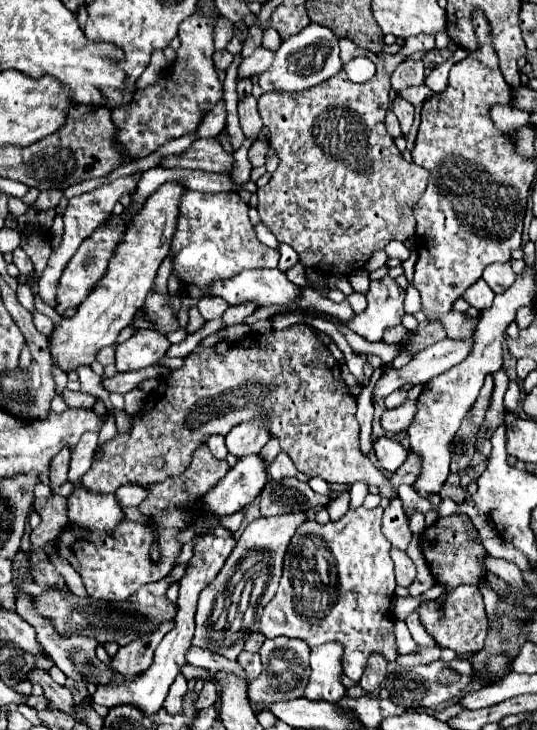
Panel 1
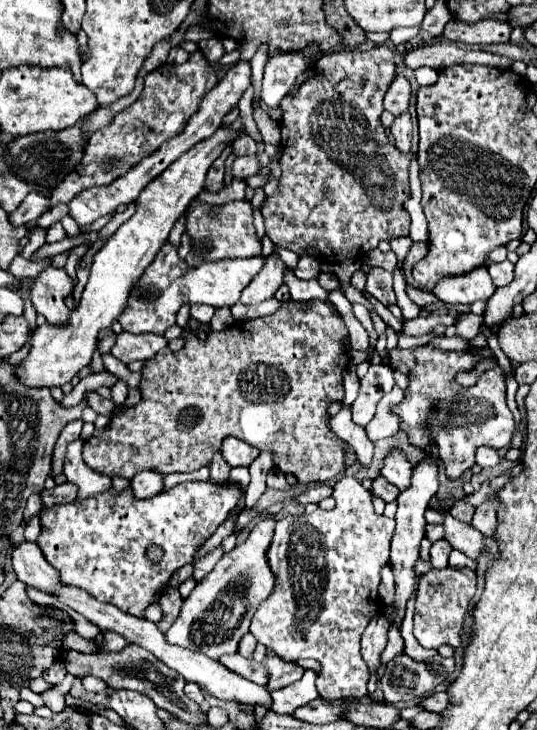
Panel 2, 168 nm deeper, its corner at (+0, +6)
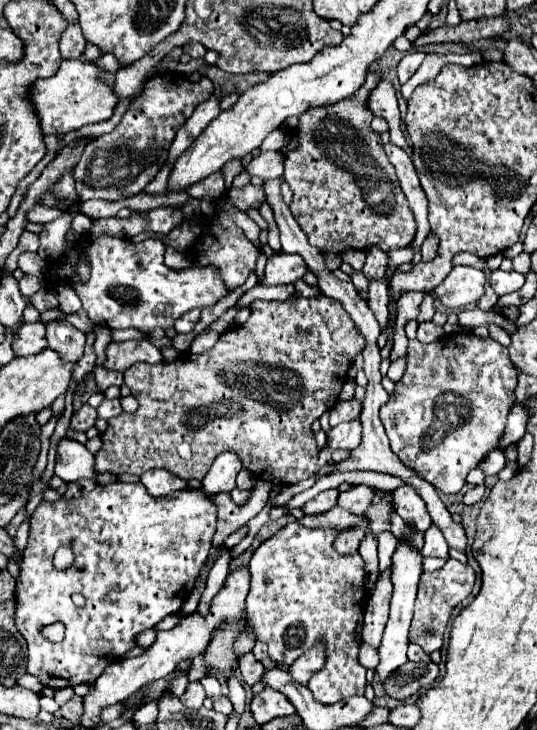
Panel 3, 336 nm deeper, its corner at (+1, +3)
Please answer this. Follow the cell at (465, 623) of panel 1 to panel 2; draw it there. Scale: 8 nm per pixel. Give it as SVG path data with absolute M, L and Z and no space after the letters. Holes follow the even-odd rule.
M431 569L423 575L419 583L417 603L415 603L415 637L427 649L437 649L441 645L461 647L463 621L469 611L469 603L475 595L475 571L471 569Z

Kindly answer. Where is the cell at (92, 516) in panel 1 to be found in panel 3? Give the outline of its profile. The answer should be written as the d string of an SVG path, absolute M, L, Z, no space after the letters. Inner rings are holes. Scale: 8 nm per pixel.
M62 438L56 450L56 470L54 472L66 484L76 482L80 478L96 478L94 454L90 454L84 444L70 440L70 438Z

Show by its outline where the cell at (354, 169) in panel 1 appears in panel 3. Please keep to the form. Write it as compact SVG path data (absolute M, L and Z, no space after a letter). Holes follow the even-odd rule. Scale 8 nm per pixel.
M368 74L364 86L352 94L350 98L330 106L330 108L314 108L302 114L300 124L296 128L300 146L286 154L284 162L284 180L288 182L294 198L290 202L290 212L306 232L312 246L320 252L336 252L342 254L346 248L366 250L366 246L382 246L382 250L404 248L414 240L416 222L406 206L406 198L398 184L394 166L384 154L380 134L370 128L372 114L366 110L366 94L378 84L378 74Z

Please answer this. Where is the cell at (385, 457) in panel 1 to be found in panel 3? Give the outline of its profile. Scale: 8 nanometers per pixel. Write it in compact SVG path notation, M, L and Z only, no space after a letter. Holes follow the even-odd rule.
M400 486L398 490L394 490L394 504L396 504L396 514L406 524L412 524L418 532L428 530L428 526L432 524L424 500L416 494L412 486Z

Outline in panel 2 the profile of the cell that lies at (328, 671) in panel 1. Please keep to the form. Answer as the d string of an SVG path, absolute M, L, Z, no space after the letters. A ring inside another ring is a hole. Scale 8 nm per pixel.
M305 669L305 675L295 681L293 685L287 685L279 691L273 691L273 711L275 713L293 713L297 707L303 707L319 697L319 691L315 687L317 673L313 669Z

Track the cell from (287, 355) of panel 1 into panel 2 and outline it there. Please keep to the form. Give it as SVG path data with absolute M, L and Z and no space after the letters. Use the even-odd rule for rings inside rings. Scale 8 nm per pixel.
M307 301L307 303L291 303L287 305L285 309L273 313L273 315L267 315L267 317L259 317L259 319L253 319L253 321L241 321L241 323L235 323L231 325L229 329L225 331L207 331L207 339L201 341L197 337L199 329L203 325L197 323L195 319L189 319L187 323L187 339L185 339L185 347L177 353L173 353L169 347L165 347L163 351L159 351L159 355L155 355L153 359L149 359L143 367L143 381L139 385L141 389L141 401L129 409L125 409L117 419L111 421L109 429L105 429L103 433L91 437L85 447L83 447L83 461L97 473L101 475L107 475L107 477L125 477L125 479L131 479L133 475L141 473L141 471L157 471L161 475L167 475L167 473L181 473L181 471L197 471L199 467L203 465L209 465L211 463L211 457L213 453L221 447L221 441L223 437L227 435L233 435L233 437L239 437L243 441L247 441L249 445L261 449L261 451L273 451L275 453L275 467L281 469L283 473L293 473L301 483L313 483L313 481L331 481L335 479L341 469L345 469L345 447L347 443L337 437L331 427L329 427L329 421L331 421L331 415L329 415L329 405L333 401L341 401L345 391L343 391L343 371L347 369L349 365L349 355L345 353L345 349L341 347L341 337L347 335L347 327L343 323L343 319L335 313L335 307L327 301Z

